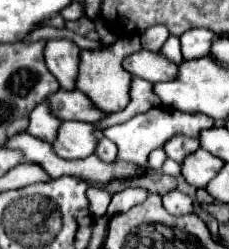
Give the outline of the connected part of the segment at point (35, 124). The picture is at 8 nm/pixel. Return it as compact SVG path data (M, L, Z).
M41 103L41 105L37 105L37 107L31 111L31 115L29 115L29 125L27 125L25 131L31 133L33 137L39 137L41 141L53 141L59 125L61 125L61 121L55 119L55 117L49 113L49 105L47 105L47 103Z

